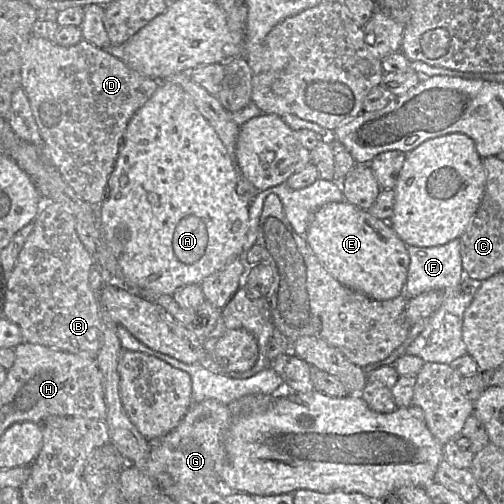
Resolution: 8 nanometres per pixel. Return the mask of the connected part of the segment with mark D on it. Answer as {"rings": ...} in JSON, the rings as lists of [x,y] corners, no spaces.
{"rings":[[[32,35],[27,40],[21,59],[21,87],[29,99],[43,146],[47,148],[51,161],[84,201],[100,205],[128,122],[153,95],[160,82],[131,69],[116,55],[85,39],[69,47]]]}

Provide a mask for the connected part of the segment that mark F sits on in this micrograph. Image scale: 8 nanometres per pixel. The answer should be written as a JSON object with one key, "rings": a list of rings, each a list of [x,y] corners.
{"rings":[[[460,239],[434,247],[406,246],[410,262],[404,294],[413,298],[423,292],[438,289],[445,292],[440,307],[429,317],[428,324],[406,349],[407,355],[418,356],[424,362],[450,364],[466,354],[467,348],[462,338],[464,312],[470,305],[473,294],[465,282]]]}

